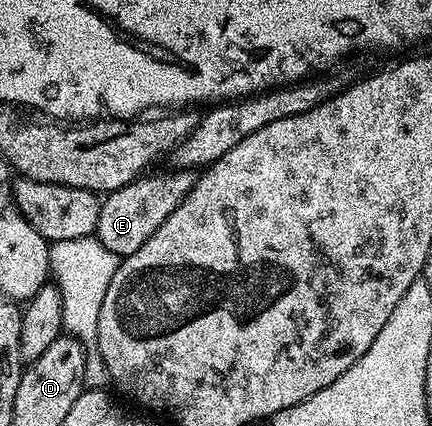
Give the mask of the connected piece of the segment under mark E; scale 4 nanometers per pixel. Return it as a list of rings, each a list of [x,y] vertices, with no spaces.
[[[174,168],[172,172],[150,172],[119,187],[114,193],[104,194],[95,236],[103,247],[107,247],[107,251],[119,259],[130,257],[139,251],[139,247],[143,247],[143,243],[147,243],[147,239],[151,239],[151,235],[155,235],[155,231],[159,231],[159,227],[163,227],[167,215],[171,215],[171,211],[183,203],[193,186],[194,170]]]

